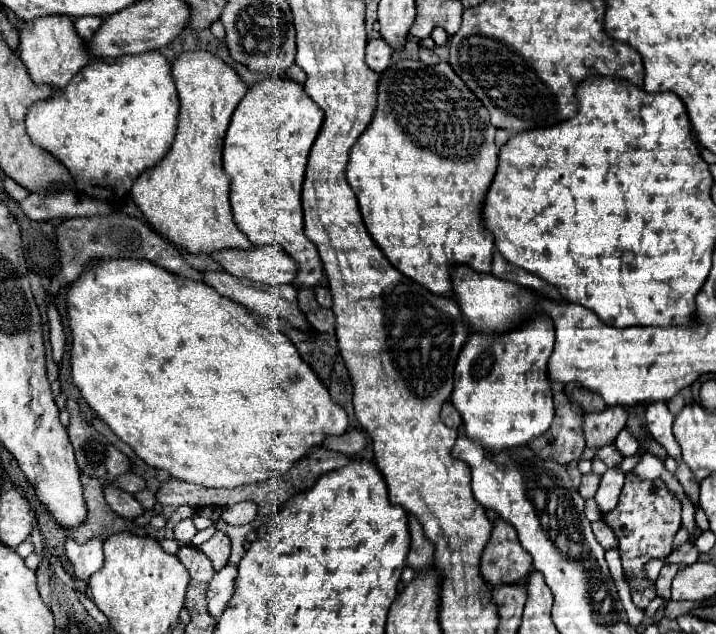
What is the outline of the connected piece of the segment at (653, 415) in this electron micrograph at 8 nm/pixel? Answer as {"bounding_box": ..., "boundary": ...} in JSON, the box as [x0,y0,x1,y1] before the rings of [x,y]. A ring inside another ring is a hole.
{"bounding_box":[645,401,681,461],"boundary":[[[655,401],[655,403],[647,405],[645,425],[647,425],[649,433],[667,449],[667,453],[671,457],[681,461],[681,447],[679,447],[677,439],[673,437],[673,421],[675,421],[675,417],[669,413],[669,409],[663,401]]]}

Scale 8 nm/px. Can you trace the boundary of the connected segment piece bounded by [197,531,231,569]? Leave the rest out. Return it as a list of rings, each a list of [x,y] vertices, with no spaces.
[[[217,531],[207,543],[199,545],[197,547],[201,553],[205,553],[211,561],[213,561],[213,567],[215,569],[221,569],[223,565],[227,565],[229,561],[229,551],[231,551],[231,541],[225,533]]]

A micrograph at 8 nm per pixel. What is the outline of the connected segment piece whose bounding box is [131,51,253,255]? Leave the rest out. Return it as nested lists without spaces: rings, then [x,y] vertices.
[[[209,51],[181,53],[171,63],[171,73],[181,103],[175,141],[159,163],[135,179],[131,195],[147,221],[189,253],[209,255],[223,247],[251,249],[251,241],[233,221],[229,177],[221,165],[223,137],[231,113],[247,93],[247,85],[233,67]]]

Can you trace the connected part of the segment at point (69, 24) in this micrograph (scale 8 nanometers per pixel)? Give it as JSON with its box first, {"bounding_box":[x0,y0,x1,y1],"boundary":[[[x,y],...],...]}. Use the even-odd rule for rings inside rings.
{"bounding_box":[19,15,91,89],"boundary":[[[49,15],[35,17],[35,21],[23,21],[19,31],[19,57],[35,83],[49,83],[57,89],[63,89],[91,59],[85,41],[73,27],[73,19],[67,15]]]}

